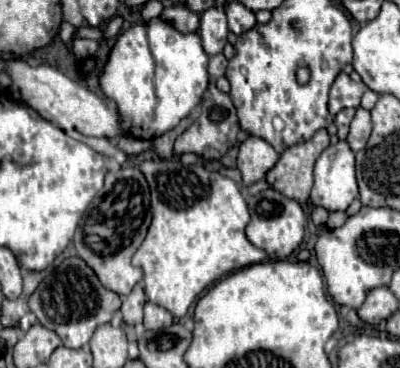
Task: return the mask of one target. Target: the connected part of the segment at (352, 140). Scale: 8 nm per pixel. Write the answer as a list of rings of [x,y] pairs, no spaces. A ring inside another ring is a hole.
[[[357,107],[357,113],[351,121],[351,131],[347,135],[347,141],[349,141],[351,149],[353,151],[363,149],[369,135],[371,135],[371,113],[363,107]]]

